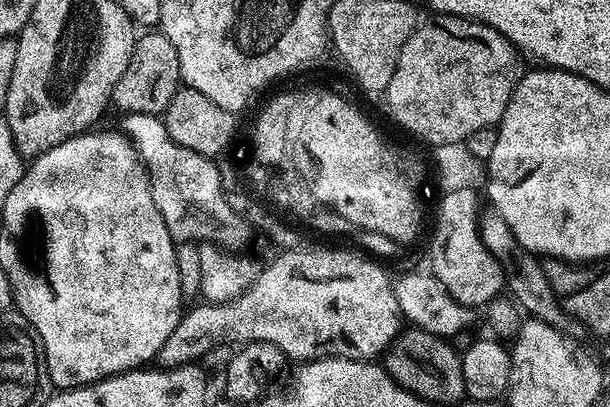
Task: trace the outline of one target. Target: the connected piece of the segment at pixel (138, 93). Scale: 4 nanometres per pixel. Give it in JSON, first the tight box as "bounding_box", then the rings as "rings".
{"bounding_box":[112,29,181,116],"rings":[[[150,29],[135,38],[132,61],[128,61],[128,69],[124,69],[120,81],[116,81],[116,89],[112,89],[112,103],[115,108],[119,107],[119,112],[128,115],[144,113],[161,116],[181,86],[180,57],[176,57],[176,45],[172,45],[161,30]]]}

